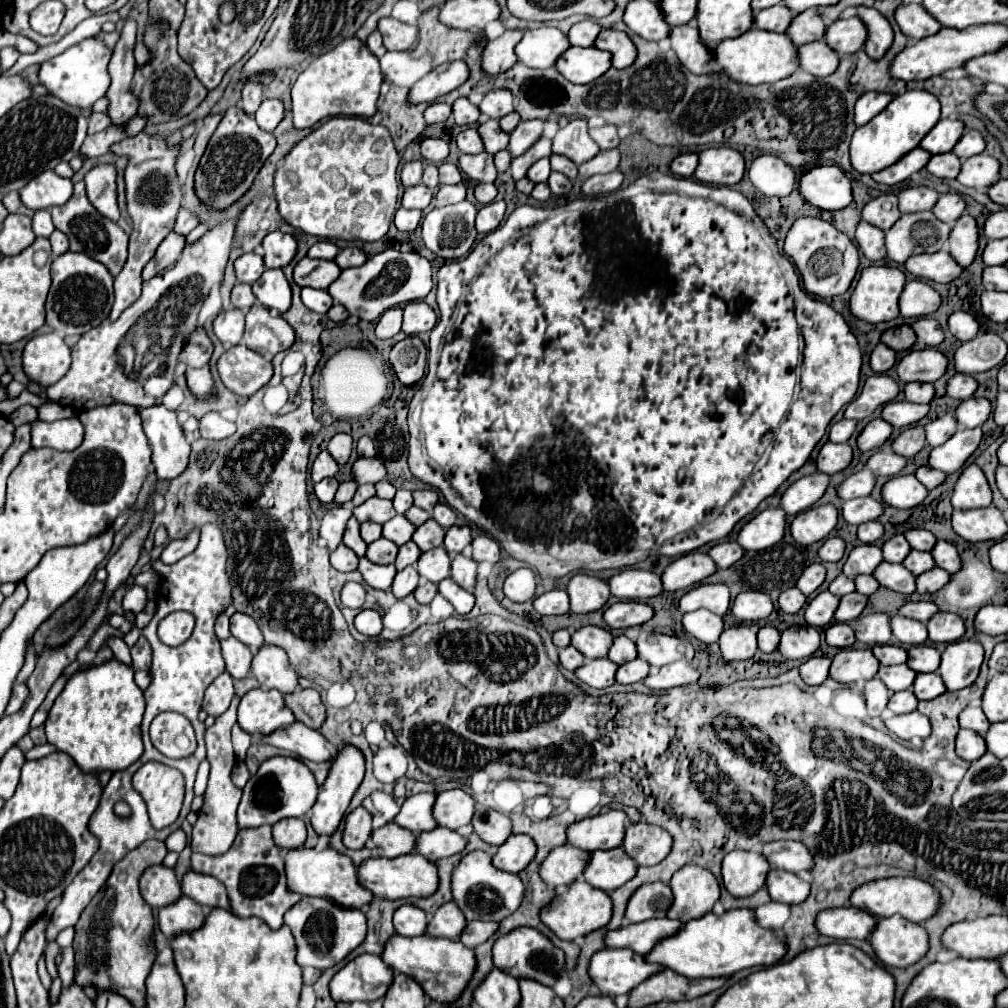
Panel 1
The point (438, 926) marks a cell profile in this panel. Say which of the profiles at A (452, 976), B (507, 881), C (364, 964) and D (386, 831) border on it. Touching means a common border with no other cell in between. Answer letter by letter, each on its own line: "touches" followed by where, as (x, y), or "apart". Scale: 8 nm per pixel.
A: touches (440, 937)
B: touches (460, 911)
C: apart
D: apart

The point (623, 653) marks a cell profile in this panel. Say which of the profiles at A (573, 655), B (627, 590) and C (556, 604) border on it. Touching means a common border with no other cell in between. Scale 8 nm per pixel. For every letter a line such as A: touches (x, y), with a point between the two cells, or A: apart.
A: apart
B: apart
C: apart

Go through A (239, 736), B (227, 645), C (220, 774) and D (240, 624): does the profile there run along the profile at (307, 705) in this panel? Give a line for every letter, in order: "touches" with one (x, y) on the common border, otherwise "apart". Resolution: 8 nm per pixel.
A: apart
B: apart
C: apart
D: apart

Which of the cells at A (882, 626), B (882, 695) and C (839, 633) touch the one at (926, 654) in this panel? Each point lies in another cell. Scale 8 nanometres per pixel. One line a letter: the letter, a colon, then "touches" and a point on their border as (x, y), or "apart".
A: apart
B: apart
C: apart

